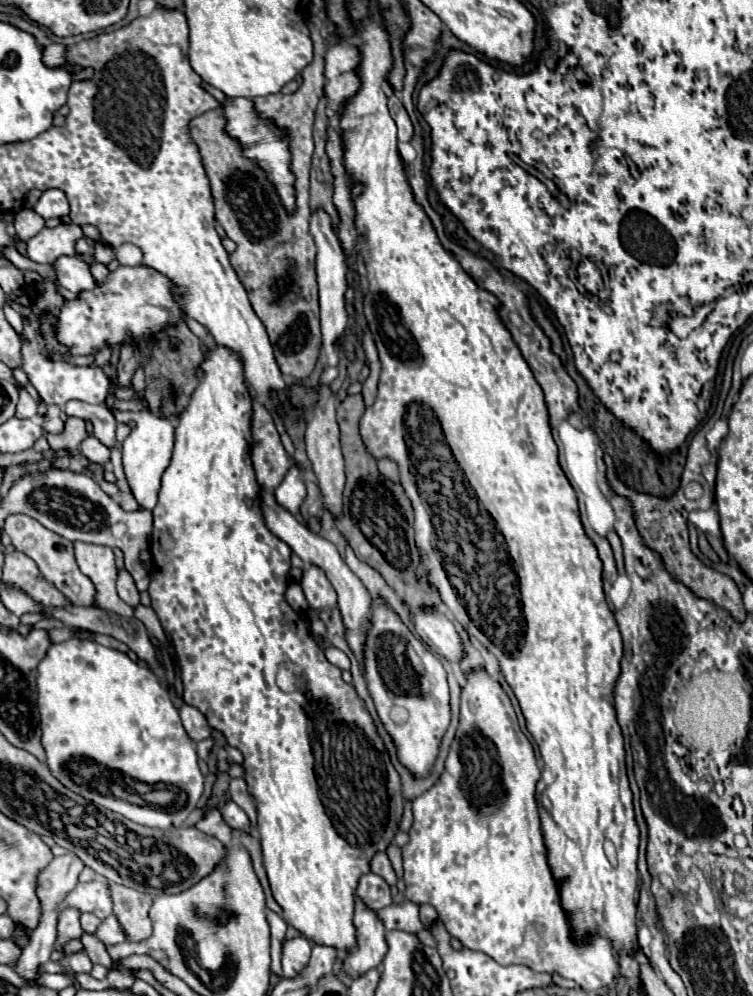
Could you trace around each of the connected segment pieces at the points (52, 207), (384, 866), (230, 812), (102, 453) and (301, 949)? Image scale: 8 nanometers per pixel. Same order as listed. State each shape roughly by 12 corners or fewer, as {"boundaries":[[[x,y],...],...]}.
{"boundaries":[[[46,190],[34,212],[46,218],[70,214],[64,192]],[[389,858],[372,862],[371,872],[384,878],[389,886],[397,883],[397,876]],[[228,800],[222,810],[232,828],[250,832],[246,812]],[[84,445],[84,456],[90,462],[108,462],[106,446]],[[304,936],[282,944],[282,970],[296,976],[310,958],[312,946]]]}

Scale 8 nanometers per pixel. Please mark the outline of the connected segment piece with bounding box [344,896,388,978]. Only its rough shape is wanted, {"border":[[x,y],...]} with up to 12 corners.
{"border":[[356,896],[358,944],[344,958],[356,978],[378,968],[388,952],[378,912]]}

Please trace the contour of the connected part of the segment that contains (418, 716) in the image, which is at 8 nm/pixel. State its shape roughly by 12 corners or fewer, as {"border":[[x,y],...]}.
{"border":[[374,600],[364,676],[426,778],[450,724],[442,662]]}

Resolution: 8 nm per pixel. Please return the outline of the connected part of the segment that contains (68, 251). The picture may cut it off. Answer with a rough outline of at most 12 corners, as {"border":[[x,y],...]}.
{"border":[[78,224],[42,228],[28,240],[28,258],[54,264],[74,256]]}

